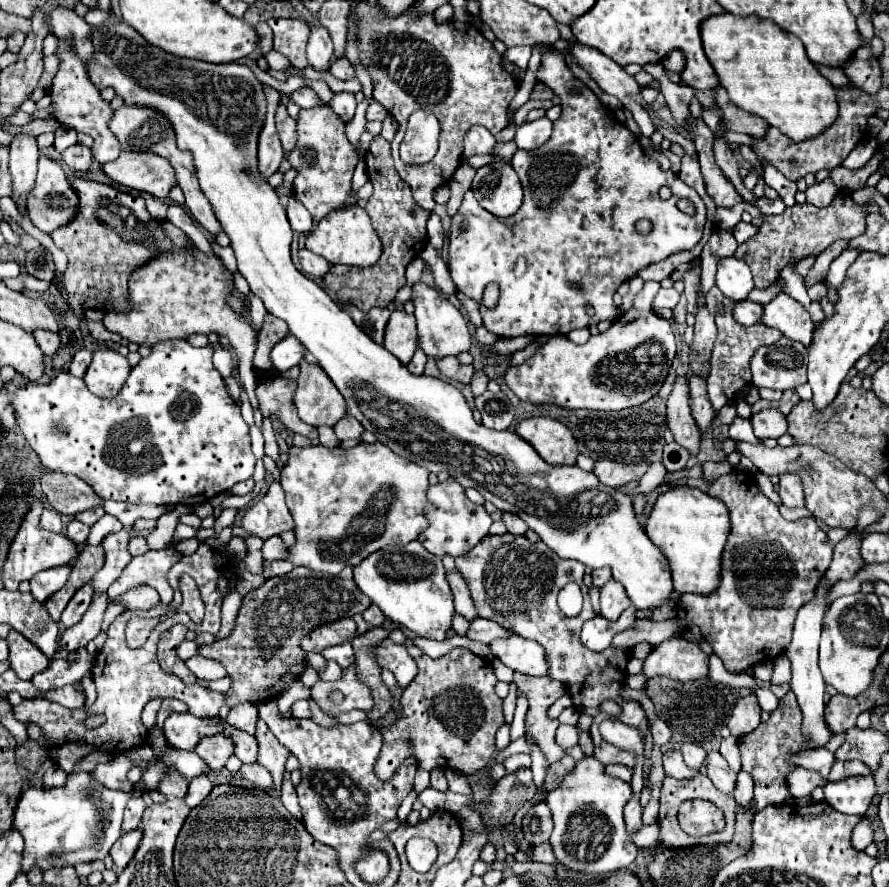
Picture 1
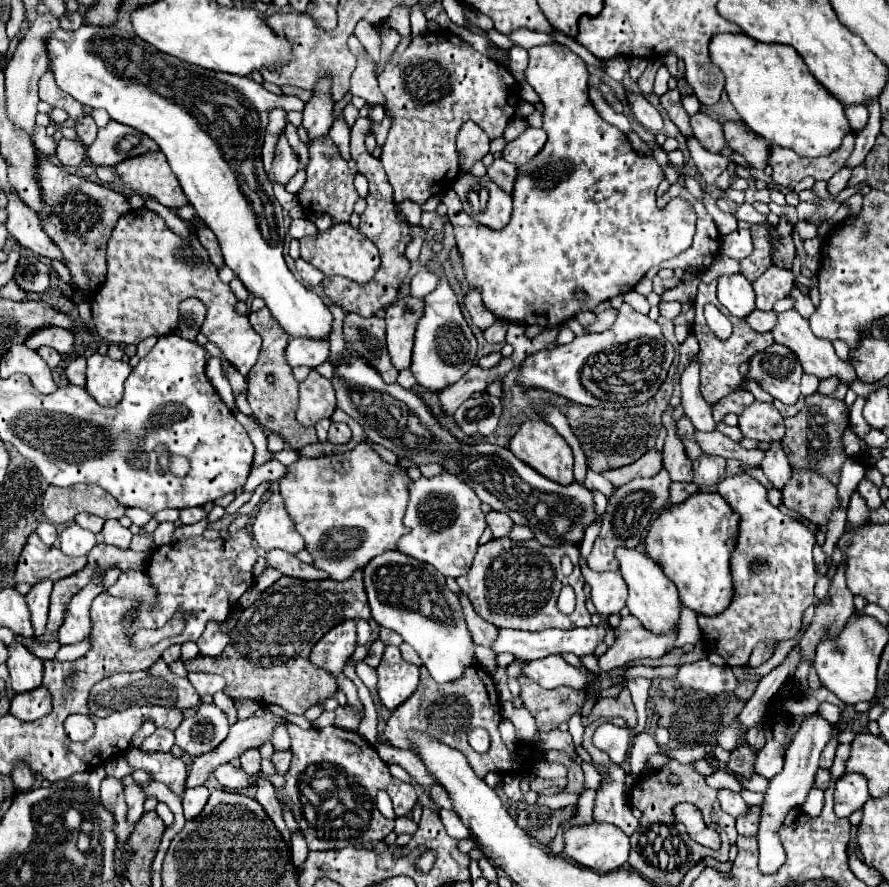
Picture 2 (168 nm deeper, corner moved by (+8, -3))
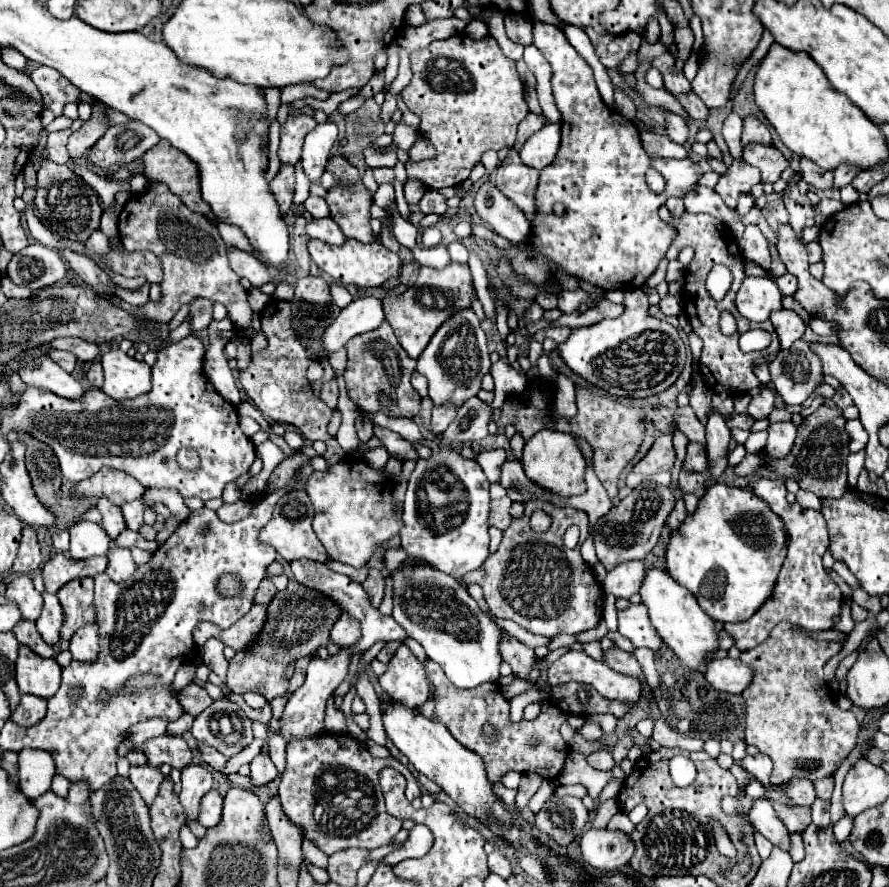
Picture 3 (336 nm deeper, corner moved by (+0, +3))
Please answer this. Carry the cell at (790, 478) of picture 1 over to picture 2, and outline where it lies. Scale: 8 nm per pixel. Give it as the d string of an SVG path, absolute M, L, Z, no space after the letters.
M772 442L772 446L764 452L764 460L762 460L760 468L764 470L768 480L778 490L782 490L786 486L786 482L790 480L790 476L792 476L792 468L788 464L786 452L784 452L780 442Z

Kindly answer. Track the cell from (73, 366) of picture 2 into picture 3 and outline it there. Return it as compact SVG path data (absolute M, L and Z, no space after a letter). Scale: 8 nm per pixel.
M94 360L94 362L90 362L90 366L88 366L88 370L86 370L86 378L88 378L88 382L92 384L92 386L96 386L96 388L100 388L102 386L102 366L100 366L100 362L98 360Z

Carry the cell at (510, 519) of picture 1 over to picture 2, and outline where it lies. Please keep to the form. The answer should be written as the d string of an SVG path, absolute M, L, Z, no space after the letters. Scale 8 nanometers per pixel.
M492 510L492 512L486 514L486 524L492 530L494 538L502 538L512 530L514 522L510 520L510 516L506 516L506 512L494 512Z

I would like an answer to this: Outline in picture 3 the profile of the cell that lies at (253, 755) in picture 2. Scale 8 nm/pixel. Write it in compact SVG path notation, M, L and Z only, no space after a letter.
M260 752L252 762L250 762L250 776L252 776L252 784L254 786L262 786L268 784L270 780L274 780L278 776L278 770L274 766L274 762L270 760L270 756L266 752Z

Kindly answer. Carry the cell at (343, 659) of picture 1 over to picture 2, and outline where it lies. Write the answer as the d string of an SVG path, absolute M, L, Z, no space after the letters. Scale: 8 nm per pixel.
M358 662L356 664L356 674L360 676L360 680L370 688L370 690L374 690L376 688L376 670L374 668L370 668L366 662Z

